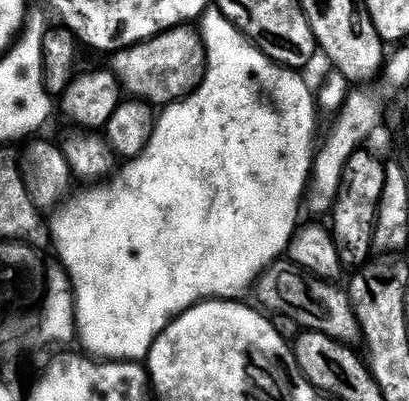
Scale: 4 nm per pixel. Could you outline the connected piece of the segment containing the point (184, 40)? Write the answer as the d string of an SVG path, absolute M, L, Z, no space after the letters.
M191 27L166 29L148 41L137 43L128 49L121 49L110 58L110 72L127 89L132 98L145 101L152 107L166 107L175 101L182 101L199 88L207 74L207 50L202 36Z

